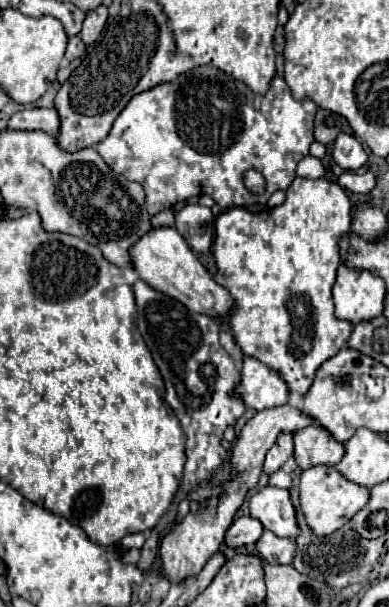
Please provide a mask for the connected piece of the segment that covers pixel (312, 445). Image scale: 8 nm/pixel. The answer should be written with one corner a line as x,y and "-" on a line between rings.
316,422
294,434
294,458
302,470
318,464
336,466
344,454
344,444
334,440
334,436

